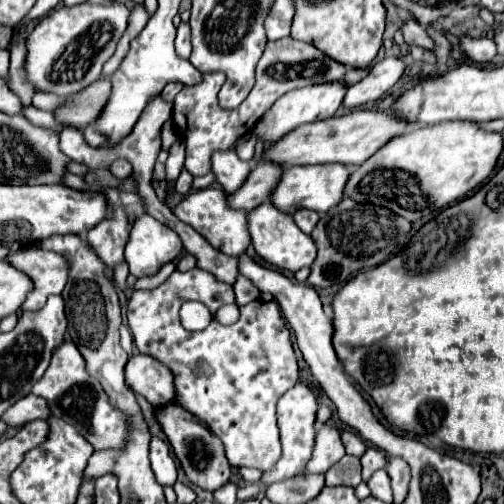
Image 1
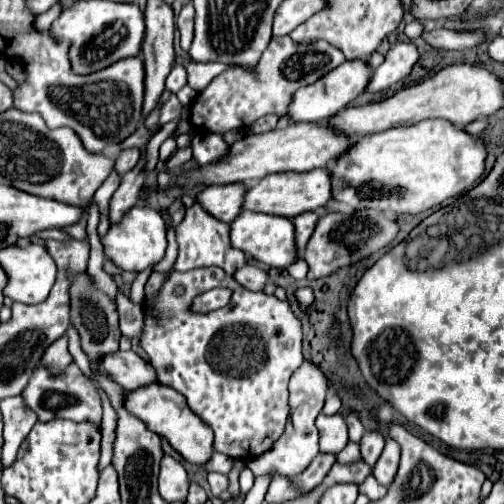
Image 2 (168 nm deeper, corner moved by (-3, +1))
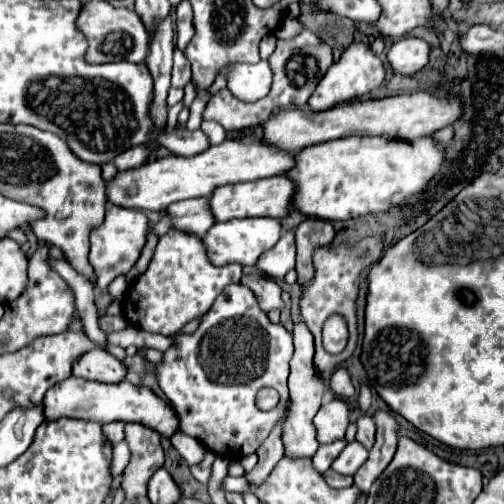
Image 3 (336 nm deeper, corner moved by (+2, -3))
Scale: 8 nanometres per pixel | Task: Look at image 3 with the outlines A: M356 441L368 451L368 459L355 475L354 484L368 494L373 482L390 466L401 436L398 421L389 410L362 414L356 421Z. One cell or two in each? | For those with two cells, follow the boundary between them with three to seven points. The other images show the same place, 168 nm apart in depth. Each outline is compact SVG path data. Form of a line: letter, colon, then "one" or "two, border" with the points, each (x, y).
A: two, border (371, 413), (370, 415), (375, 425), (375, 440), (368, 451)

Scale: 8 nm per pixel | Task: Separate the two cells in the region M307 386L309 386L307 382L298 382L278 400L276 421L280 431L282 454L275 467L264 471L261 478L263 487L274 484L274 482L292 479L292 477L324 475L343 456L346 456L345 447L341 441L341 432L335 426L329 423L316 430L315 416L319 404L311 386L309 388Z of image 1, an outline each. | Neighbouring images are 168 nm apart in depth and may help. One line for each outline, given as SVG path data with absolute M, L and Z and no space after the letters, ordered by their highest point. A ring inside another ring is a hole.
M298 382L278 400L276 421L280 431L282 454L275 467L269 471L264 471L261 478L261 486L263 487L296 477L296 474L302 472L308 460L311 459L316 436L315 416L319 404L311 386L309 388L307 386L309 386L307 382Z
M331 423L317 428L311 459L308 460L304 470L296 474L296 477L324 475L343 456L346 456L340 433Z

